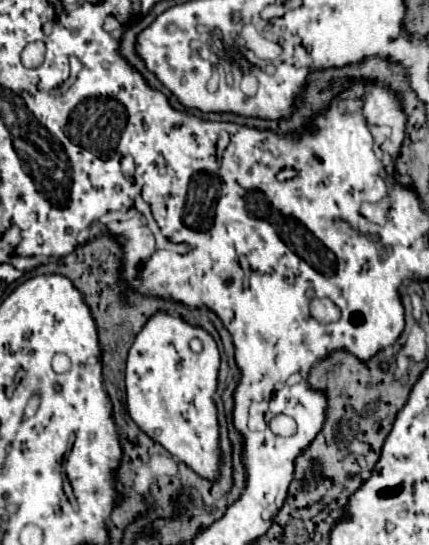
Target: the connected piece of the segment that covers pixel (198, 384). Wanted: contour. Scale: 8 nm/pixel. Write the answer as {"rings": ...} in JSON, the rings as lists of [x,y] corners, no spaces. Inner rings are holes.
{"rings":[[[166,312],[154,314],[140,330],[130,348],[126,366],[126,406],[130,418],[176,460],[182,460],[208,480],[218,476],[220,464],[218,420],[212,400],[218,382],[218,366],[220,354],[212,336]],[[194,338],[202,342],[200,352],[190,350],[190,340]]]}

